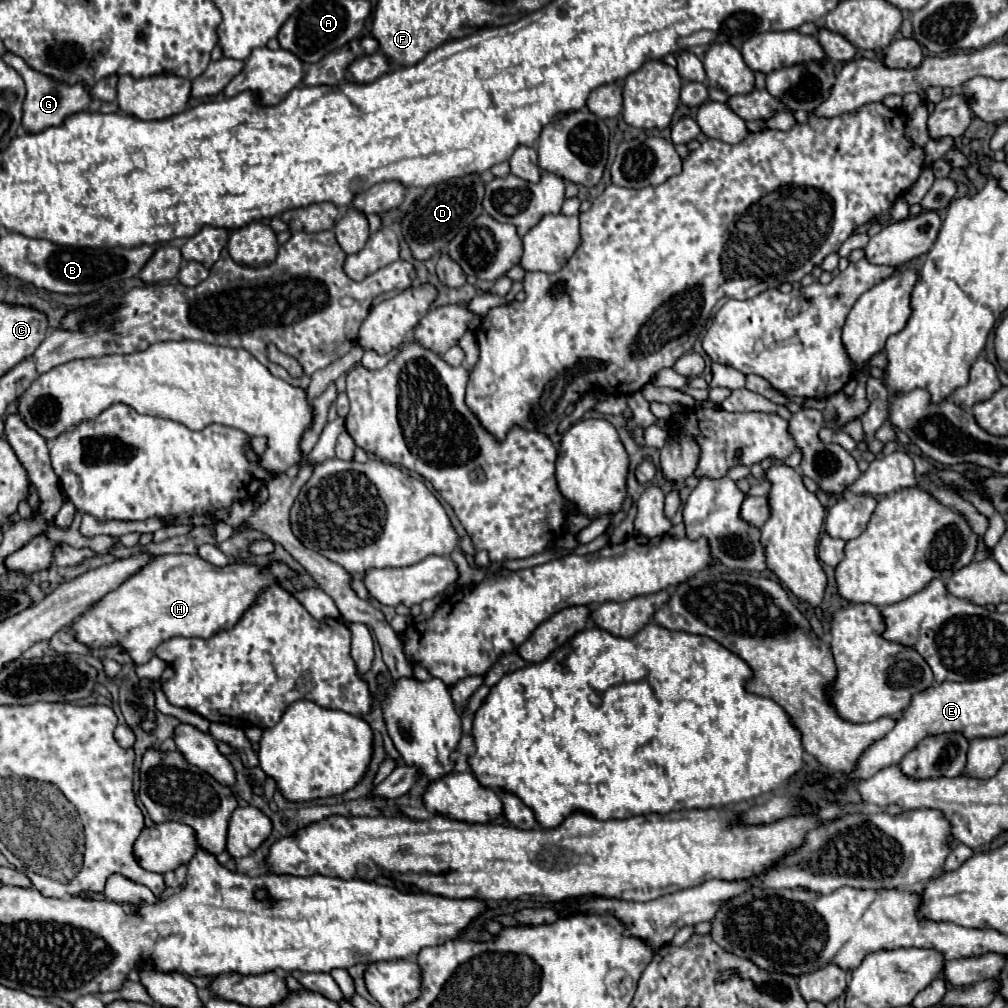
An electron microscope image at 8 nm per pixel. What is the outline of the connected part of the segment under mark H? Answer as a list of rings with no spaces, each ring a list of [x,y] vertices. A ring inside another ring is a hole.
[[[164,554],[152,558],[116,590],[80,614],[70,624],[70,630],[88,648],[118,646],[130,656],[154,656],[158,644],[172,636],[212,638],[220,630],[232,628],[266,586],[274,584],[276,578],[290,576],[294,572],[278,562],[264,570],[242,562],[216,568],[200,556]]]

